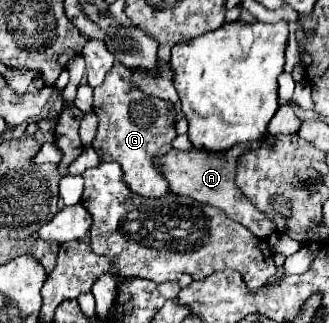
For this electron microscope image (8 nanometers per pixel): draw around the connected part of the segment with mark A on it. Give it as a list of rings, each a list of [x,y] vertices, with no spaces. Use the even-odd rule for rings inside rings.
[[[171,150],[169,154],[157,158],[157,166],[161,168],[163,176],[169,182],[169,190],[173,194],[189,196],[201,204],[209,204],[215,208],[221,208],[231,220],[243,224],[247,230],[251,230],[257,238],[267,240],[275,232],[275,222],[271,222],[257,206],[253,206],[243,192],[235,186],[235,162],[237,158],[247,152],[247,150],[231,150],[231,154],[225,154],[223,158],[215,154],[203,154],[203,150],[189,150],[189,152],[179,152]]]

